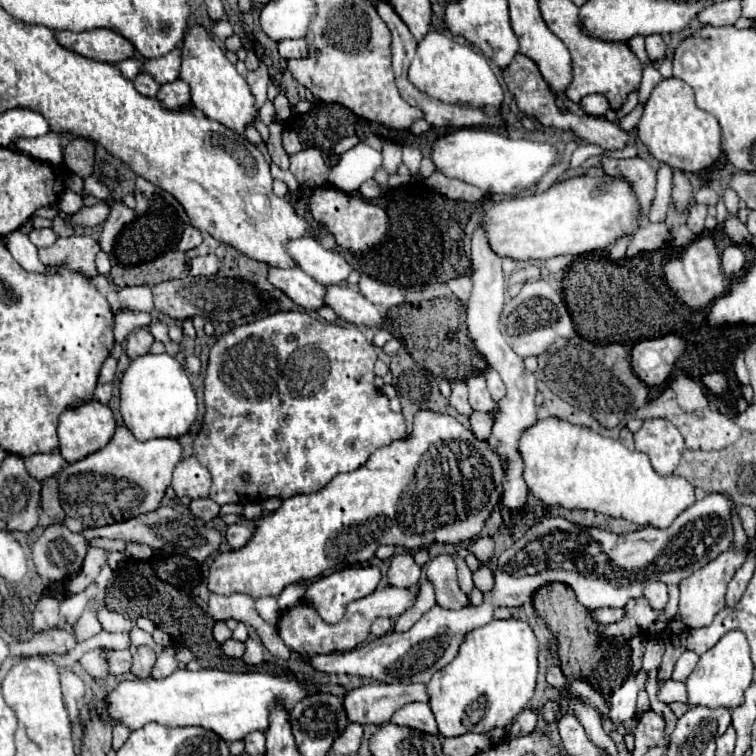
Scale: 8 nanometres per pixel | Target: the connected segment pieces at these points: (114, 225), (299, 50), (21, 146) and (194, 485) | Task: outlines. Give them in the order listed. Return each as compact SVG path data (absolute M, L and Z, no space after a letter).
M116 200L112 204L112 212L110 212L108 220L102 224L102 236L100 236L100 246L104 252L108 252L108 254L112 252L116 234L121 232L122 226L128 224L134 216L136 216L136 212L130 210L122 200Z
M304 38L298 40L282 40L278 42L278 52L282 58L306 58L308 56L308 44Z
M48 132L38 138L16 138L14 142L10 142L10 148L26 152L32 158L48 164L62 162L62 146L60 146L60 136L56 132Z
M194 456L184 458L174 470L172 488L178 494L178 498L180 496L188 496L190 500L208 498L210 484L212 484L210 472L204 466L200 466Z

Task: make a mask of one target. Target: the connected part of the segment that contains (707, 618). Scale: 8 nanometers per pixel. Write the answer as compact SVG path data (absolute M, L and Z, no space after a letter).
M732 544L726 552L722 552L718 558L710 560L704 568L700 568L700 570L692 572L688 578L684 578L680 582L680 604L678 604L678 612L674 614L674 618L680 618L688 630L710 626L714 616L724 608L724 594L726 594L728 582L734 578L736 570L746 562L748 554L750 554L750 546L738 550Z

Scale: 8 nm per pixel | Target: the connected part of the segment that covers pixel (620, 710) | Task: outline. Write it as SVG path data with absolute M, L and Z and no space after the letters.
M640 670L636 676L630 676L620 690L616 690L610 698L610 708L606 718L614 724L622 724L626 720L630 720L634 716L634 708L636 708L636 694L640 688L644 688L646 684L646 674Z

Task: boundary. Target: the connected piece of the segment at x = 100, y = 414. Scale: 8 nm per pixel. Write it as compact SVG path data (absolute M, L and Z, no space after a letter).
M90 400L76 410L66 410L58 422L60 454L66 462L76 462L108 444L116 430L112 410Z

